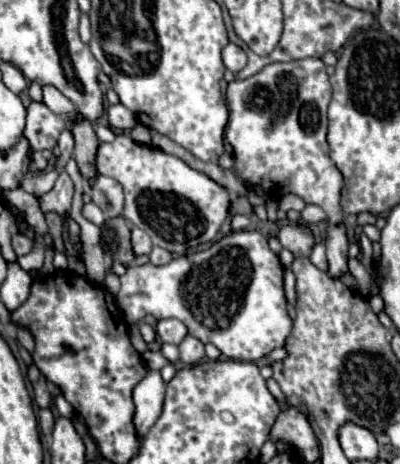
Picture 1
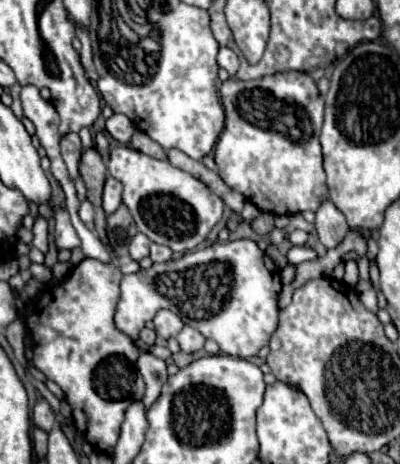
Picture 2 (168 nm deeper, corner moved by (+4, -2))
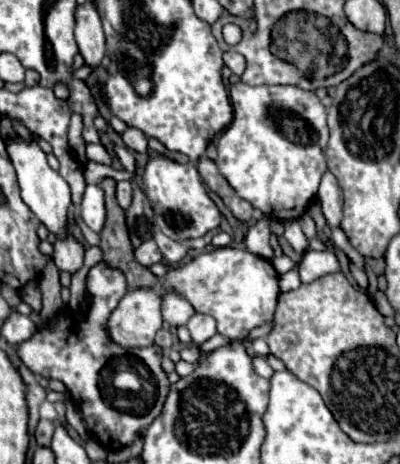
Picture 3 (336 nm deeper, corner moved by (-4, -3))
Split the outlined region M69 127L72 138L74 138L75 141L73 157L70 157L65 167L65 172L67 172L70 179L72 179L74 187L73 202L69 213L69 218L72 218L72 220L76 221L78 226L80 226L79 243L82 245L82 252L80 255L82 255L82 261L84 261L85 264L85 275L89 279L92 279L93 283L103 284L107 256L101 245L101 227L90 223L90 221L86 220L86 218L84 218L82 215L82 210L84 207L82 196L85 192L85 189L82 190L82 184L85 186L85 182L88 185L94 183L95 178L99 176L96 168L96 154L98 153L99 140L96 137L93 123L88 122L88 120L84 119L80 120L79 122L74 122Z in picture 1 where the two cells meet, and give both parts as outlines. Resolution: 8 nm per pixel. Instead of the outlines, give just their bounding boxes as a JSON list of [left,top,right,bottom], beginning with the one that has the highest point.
[[69,120,99,185],[65,157,107,284]]

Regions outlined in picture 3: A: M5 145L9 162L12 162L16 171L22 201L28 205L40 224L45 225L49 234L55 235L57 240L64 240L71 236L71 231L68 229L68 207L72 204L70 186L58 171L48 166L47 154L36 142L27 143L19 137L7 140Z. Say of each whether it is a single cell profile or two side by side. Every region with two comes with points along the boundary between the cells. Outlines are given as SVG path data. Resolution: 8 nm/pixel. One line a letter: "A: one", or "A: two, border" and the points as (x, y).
A: one

